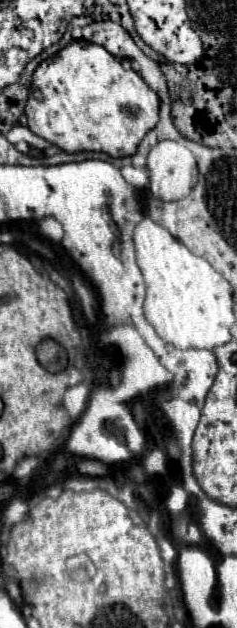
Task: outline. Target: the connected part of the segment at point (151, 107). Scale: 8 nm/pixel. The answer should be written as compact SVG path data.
M84 39L38 65L24 109L30 131L66 153L102 151L110 157L134 155L142 137L158 123L158 111L158 93L134 69L124 69L120 59Z

